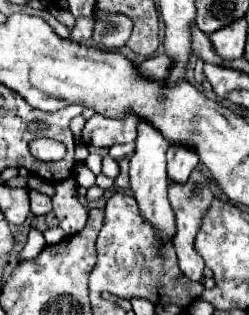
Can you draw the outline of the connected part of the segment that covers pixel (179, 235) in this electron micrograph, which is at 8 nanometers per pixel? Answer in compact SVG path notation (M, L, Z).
M195 169L189 179L185 183L171 183L169 185L169 201L171 201L171 207L175 211L175 237L173 237L173 245L175 245L175 251L177 251L177 257L179 257L179 267L181 271L193 279L193 281L201 281L201 275L203 275L203 257L195 251L195 235L199 233L201 225L203 225L203 215L207 213L207 209L211 207L211 201L213 201L213 191L211 191L211 181L199 171Z

